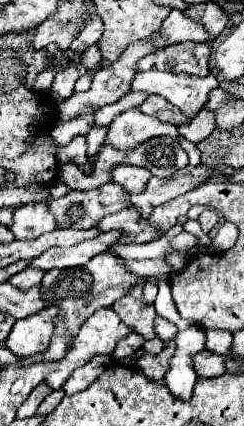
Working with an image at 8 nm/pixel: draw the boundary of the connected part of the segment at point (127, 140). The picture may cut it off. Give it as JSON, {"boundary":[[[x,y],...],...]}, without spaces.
{"boundary":[[[132,108],[118,114],[108,126],[106,142],[112,146],[132,150],[138,142],[146,142],[154,136],[172,136],[178,138],[178,130],[172,124],[164,124],[154,116],[146,116],[140,110]]]}

